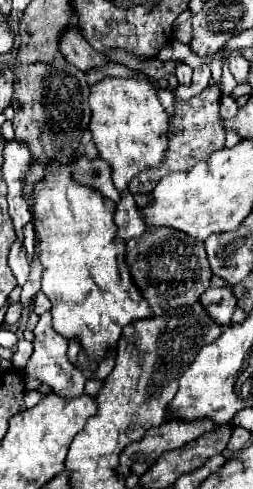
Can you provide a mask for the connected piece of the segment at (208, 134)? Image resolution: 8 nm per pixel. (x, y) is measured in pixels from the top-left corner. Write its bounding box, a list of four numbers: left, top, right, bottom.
[129,86,225,194]

